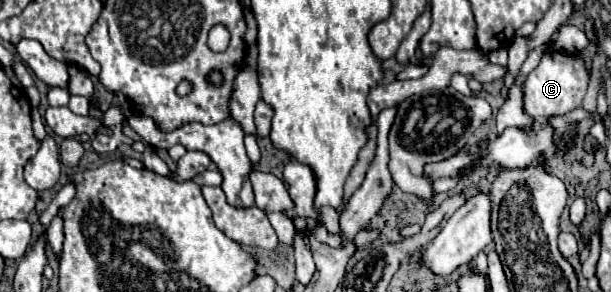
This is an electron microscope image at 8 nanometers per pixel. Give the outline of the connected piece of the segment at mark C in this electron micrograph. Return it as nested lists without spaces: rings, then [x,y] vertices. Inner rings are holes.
[[[547,51],[543,53],[539,65],[523,81],[523,109],[533,119],[549,115],[565,115],[581,107],[587,85],[589,85],[589,71],[579,55],[567,55],[565,51]]]

